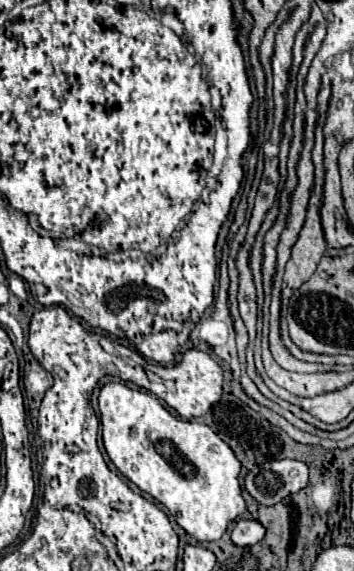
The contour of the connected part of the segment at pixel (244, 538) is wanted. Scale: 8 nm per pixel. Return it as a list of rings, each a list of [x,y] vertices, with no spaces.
[[[238,521],[232,529],[232,543],[238,547],[250,547],[264,537],[266,529],[258,521]]]

